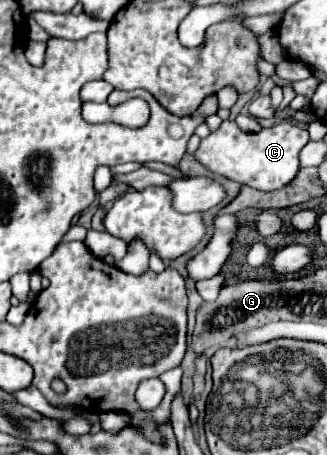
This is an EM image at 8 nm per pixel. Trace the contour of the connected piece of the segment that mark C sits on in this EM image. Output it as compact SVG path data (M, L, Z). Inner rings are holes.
M222 121L218 131L202 139L194 155L214 175L240 181L242 185L260 191L278 191L286 187L300 171L298 155L308 141L310 141L308 131L298 125L292 125L290 121L280 121L278 125L262 129L260 133L246 133L234 121Z

